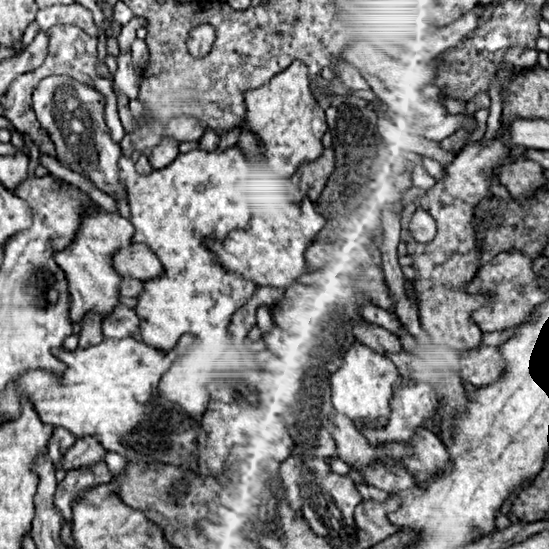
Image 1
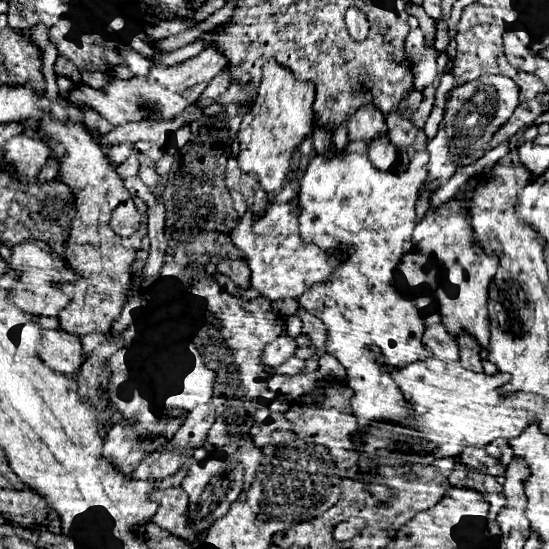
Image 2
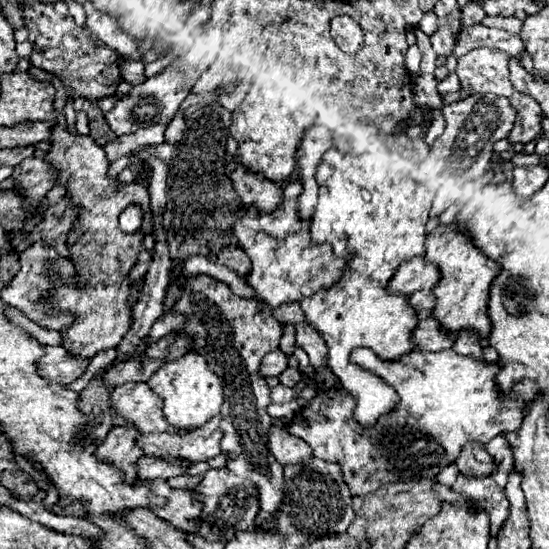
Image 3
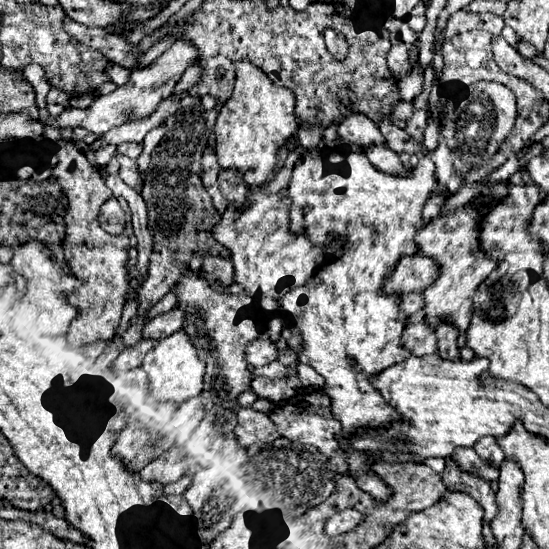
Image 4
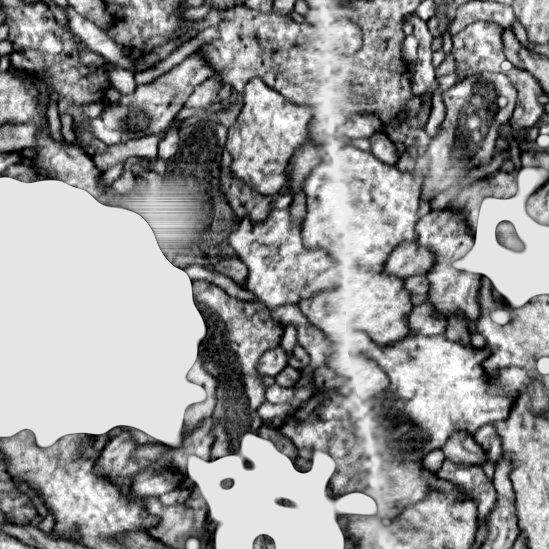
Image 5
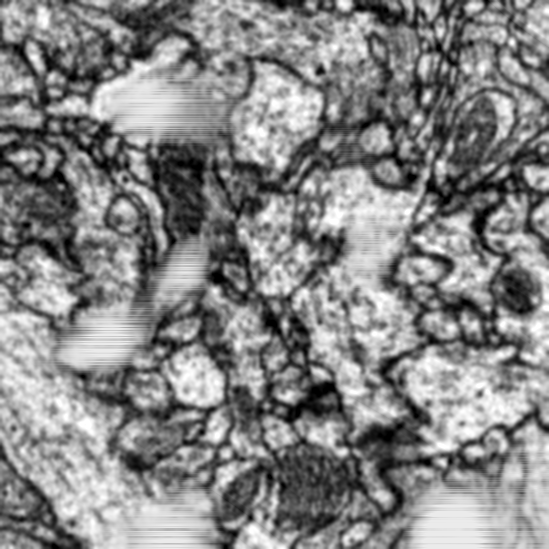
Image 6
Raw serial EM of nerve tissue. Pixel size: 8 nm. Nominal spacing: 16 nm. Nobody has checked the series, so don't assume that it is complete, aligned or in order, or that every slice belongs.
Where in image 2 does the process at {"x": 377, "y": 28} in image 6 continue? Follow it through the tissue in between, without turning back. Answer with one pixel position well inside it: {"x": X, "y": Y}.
{"x": 312, "y": 33}

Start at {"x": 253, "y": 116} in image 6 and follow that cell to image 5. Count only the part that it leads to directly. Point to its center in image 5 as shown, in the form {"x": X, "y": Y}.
{"x": 267, "y": 132}

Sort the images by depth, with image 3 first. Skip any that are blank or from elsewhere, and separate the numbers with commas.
3, 5, 1, 2, 4, 6

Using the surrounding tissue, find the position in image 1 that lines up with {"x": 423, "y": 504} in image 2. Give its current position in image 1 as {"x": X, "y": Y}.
{"x": 135, "y": 504}

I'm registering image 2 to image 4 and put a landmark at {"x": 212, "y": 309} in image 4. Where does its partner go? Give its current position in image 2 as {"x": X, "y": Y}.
{"x": 228, "y": 317}

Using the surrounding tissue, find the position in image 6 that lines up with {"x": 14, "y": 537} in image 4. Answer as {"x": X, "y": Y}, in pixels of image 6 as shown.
{"x": 2, "y": 544}

